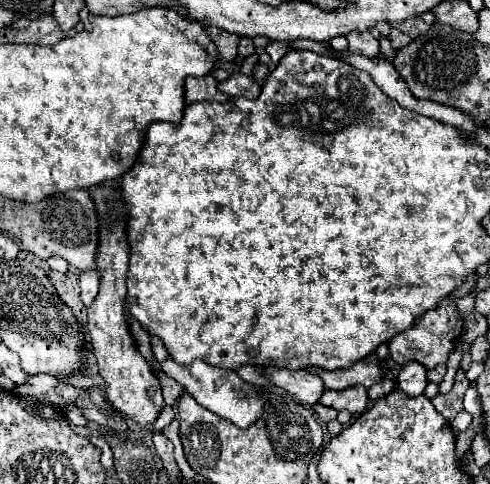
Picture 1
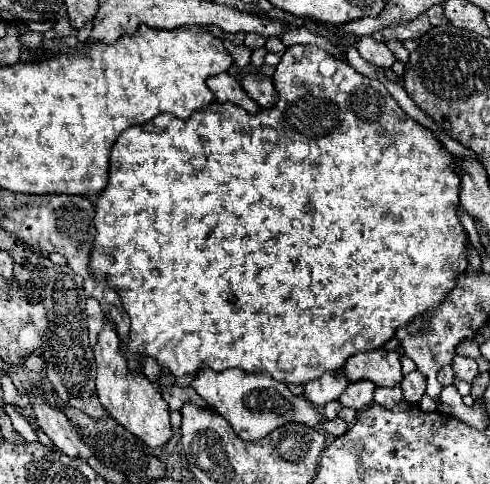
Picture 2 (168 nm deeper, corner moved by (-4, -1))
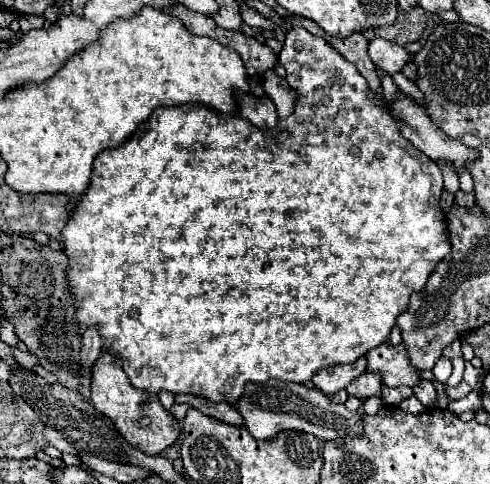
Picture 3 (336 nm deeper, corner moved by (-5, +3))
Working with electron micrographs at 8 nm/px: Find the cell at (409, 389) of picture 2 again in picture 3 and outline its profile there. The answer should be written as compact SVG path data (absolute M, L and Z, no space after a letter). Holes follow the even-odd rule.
M420 380L414 388L414 396L428 408L434 408L434 400L436 400L436 390L432 386L430 380Z

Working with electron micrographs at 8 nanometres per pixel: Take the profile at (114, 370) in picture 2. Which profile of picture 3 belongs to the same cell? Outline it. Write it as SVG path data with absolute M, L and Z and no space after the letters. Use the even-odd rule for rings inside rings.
M102 352L92 366L92 396L90 402L110 420L114 420L116 428L122 436L136 448L144 450L146 454L160 454L164 448L176 442L180 434L178 420L160 404L158 396L150 396L146 390L134 388L128 382L128 376L122 370L122 360L110 352Z

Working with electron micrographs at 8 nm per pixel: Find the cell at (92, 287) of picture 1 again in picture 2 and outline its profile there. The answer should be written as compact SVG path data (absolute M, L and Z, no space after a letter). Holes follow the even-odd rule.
M89 298L87 300L87 318L89 318L89 344L91 348L97 344L97 336L99 332L103 330L107 318L99 306L99 302L95 298Z

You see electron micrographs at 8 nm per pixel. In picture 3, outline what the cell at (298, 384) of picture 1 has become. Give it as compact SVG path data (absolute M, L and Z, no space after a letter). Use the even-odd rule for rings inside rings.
M360 358L352 364L338 364L338 366L322 368L318 370L318 374L312 376L312 382L320 392L326 392L326 396L332 396L338 390L346 388L364 370L366 370L366 358Z

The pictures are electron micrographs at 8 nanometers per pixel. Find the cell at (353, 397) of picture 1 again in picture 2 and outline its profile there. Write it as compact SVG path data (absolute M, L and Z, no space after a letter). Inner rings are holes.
M361 380L361 382L351 382L345 392L339 396L339 402L343 406L361 410L365 406L369 406L373 402L373 392L375 392L375 384L369 380Z

